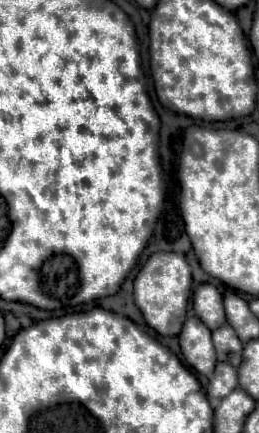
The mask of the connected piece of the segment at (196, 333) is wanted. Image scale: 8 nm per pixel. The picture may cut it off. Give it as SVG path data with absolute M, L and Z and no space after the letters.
M189 317L179 333L179 345L185 361L205 377L211 377L215 371L215 349L211 343L211 331L199 317Z

